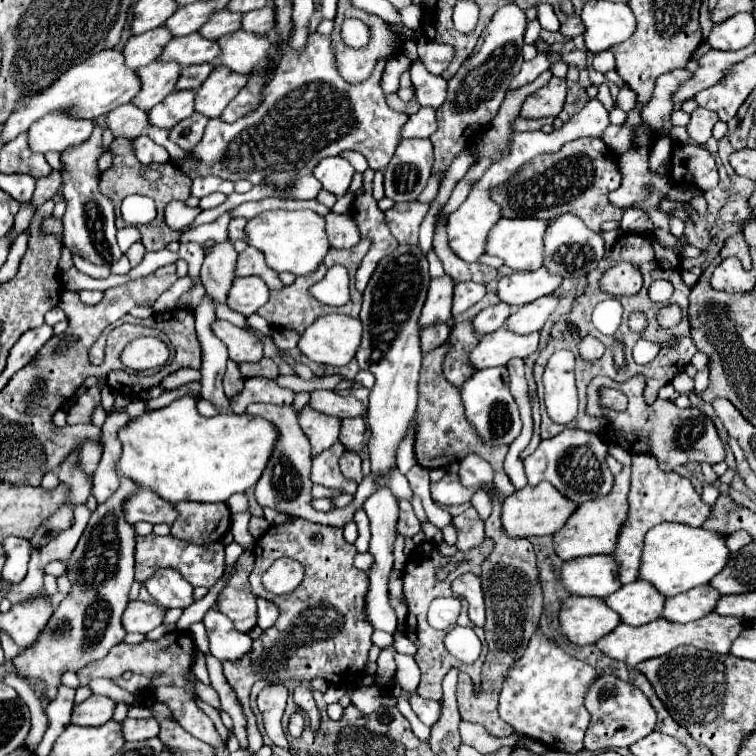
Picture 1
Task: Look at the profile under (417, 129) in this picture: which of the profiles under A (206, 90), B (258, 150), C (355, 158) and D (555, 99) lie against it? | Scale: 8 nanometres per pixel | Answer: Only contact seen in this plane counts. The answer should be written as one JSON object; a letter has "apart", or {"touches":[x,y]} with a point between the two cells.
{"A":"apart","B":{"touches":[401,127]},"C":"apart","D":"apart"}

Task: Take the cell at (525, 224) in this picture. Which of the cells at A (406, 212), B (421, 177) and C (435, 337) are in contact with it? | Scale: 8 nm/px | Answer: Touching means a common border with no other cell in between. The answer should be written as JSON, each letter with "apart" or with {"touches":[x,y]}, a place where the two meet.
{"A":"apart","B":"apart","C":"apart"}

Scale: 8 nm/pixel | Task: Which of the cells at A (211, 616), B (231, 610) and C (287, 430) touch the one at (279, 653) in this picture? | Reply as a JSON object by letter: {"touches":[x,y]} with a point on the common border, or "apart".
{"A":{"touches":[242,657]},"B":{"touches":[250,573]},"C":{"touches":[318,523]}}

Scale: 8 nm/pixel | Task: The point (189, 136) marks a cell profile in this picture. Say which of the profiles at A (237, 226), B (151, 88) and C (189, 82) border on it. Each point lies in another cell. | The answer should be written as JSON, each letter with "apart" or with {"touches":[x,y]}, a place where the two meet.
{"A":"apart","B":"apart","C":"apart"}

